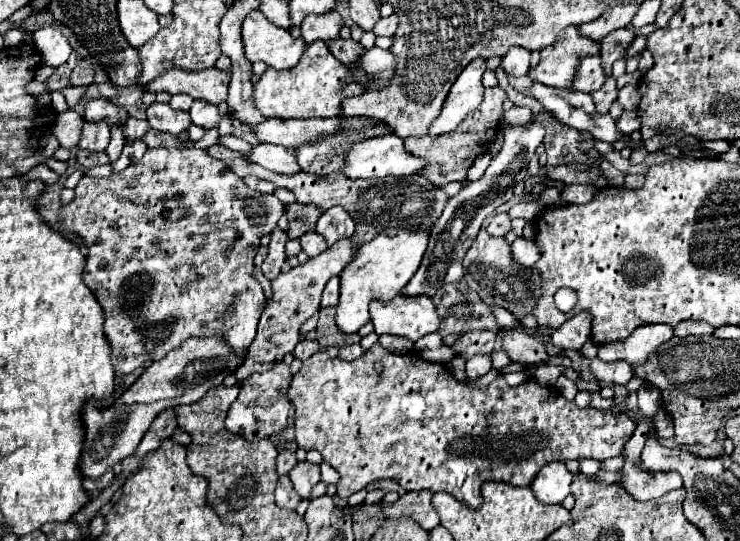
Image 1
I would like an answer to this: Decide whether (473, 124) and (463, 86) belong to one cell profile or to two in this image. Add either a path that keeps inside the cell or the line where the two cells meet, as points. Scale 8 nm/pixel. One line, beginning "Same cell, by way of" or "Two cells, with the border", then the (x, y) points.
Two cells, with the border (428, 134), (438, 136), (455, 131), (456, 127), (470, 113), (473, 113), (480, 107), (485, 88)

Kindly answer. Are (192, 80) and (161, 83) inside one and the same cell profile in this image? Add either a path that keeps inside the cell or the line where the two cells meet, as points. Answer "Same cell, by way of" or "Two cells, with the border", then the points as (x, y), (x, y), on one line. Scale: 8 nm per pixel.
Same cell, by way of (177, 75)

